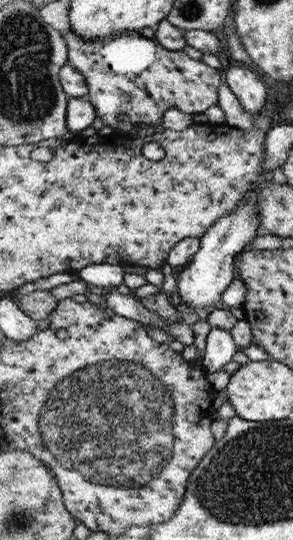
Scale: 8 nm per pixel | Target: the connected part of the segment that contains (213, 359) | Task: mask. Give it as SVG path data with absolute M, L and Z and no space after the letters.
M212 328L206 339L203 367L211 373L220 372L228 362L233 360L233 354L239 349L240 347L234 342L231 331Z

